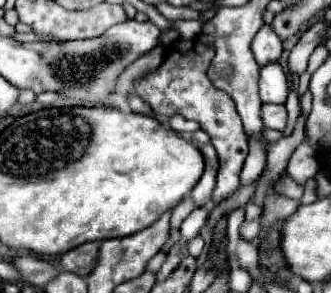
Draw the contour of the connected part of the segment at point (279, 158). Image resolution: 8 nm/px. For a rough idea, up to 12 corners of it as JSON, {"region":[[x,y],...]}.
{"region":[[305,116],[291,136],[269,144],[267,172],[251,198],[263,204],[269,182],[285,172],[293,150],[303,140]]}

